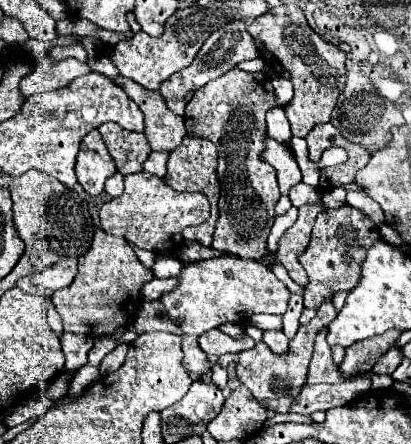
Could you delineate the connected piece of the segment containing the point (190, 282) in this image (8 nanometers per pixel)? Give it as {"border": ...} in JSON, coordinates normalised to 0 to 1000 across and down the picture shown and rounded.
{"border":[[[538,574],[518,583],[484,588],[465,601],[445,601],[445,610],[426,624],[431,646],[401,660],[387,678],[397,687],[397,714],[411,714],[445,755],[445,827],[460,845],[494,849],[509,836],[509,809],[489,791],[479,764],[499,745],[533,736],[543,727],[582,727],[601,723],[616,705],[669,705],[689,709],[698,696],[703,651],[650,606],[640,592],[616,583],[586,583],[572,574]]]}

